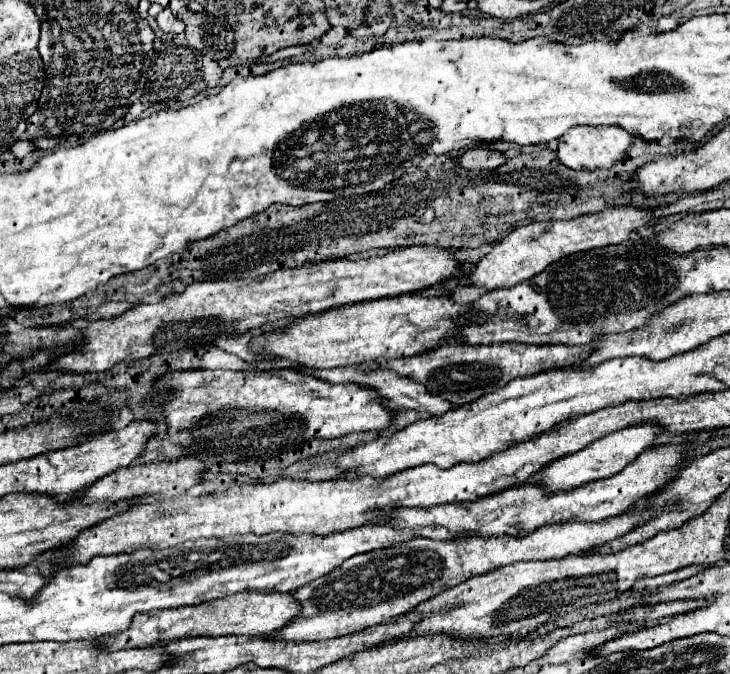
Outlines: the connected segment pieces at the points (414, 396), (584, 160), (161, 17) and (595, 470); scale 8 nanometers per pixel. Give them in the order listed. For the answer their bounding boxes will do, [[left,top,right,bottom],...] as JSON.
[[306,366,450,416],[558,126,632,170],[156,6,184,34],[528,424,662,494]]

